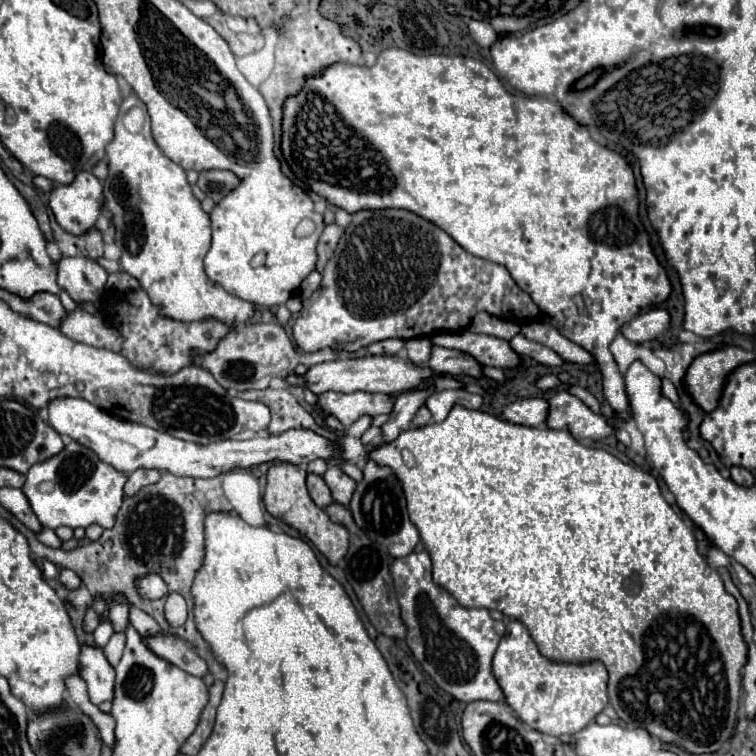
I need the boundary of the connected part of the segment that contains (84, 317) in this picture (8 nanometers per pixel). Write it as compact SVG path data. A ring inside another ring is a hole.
M80 308L66 312L64 320L60 322L60 330L70 340L90 344L96 348L108 348L108 350L120 352L120 346L122 346L122 336L112 324Z

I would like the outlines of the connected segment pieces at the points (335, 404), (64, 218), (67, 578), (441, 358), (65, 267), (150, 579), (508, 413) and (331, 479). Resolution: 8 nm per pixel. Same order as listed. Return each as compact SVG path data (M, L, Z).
M324 392L320 394L320 406L324 412L334 414L346 428L364 414L378 416L392 412L392 400L386 394L368 394L368 392L352 392L352 394Z
M78 172L72 184L58 184L48 200L56 222L70 234L94 228L102 212L102 184L92 172Z
M62 568L62 570L60 570L58 580L60 580L68 590L74 590L74 588L78 588L78 586L82 584L80 578L78 578L78 574L72 572L72 570L68 570L68 568Z
M432 346L432 356L428 360L428 366L432 368L434 374L450 374L450 376L470 374L474 378L482 376L482 366L472 356L442 346Z
M62 256L56 262L56 272L58 286L66 290L74 302L98 300L108 280L108 272L88 258Z
M152 572L152 574L136 580L136 592L140 592L140 598L158 600L158 598L164 598L168 594L168 586L160 576L156 576Z
M544 398L518 400L504 408L504 420L522 426L542 426L548 418L548 402Z
M330 466L324 474L324 482L328 484L330 492L332 492L332 498L338 502L338 504L348 504L354 490L356 490L356 482L346 476L338 466Z

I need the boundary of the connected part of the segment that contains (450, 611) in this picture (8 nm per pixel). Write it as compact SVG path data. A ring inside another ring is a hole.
M412 552L404 558L396 558L392 562L392 578L400 604L400 618L406 624L406 644L410 646L414 658L420 662L424 672L448 694L462 702L472 700L504 700L504 692L500 690L494 674L492 674L492 656L498 648L500 638L506 628L502 620L494 620L486 608L464 608L456 602L452 594L432 582L432 562L428 552Z

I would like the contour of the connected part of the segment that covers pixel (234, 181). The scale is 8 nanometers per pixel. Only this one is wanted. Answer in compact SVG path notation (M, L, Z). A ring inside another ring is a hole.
M206 170L206 172L200 172L200 180L198 180L198 186L214 202L220 202L238 184L240 184L240 178L234 172L228 172L228 170Z

